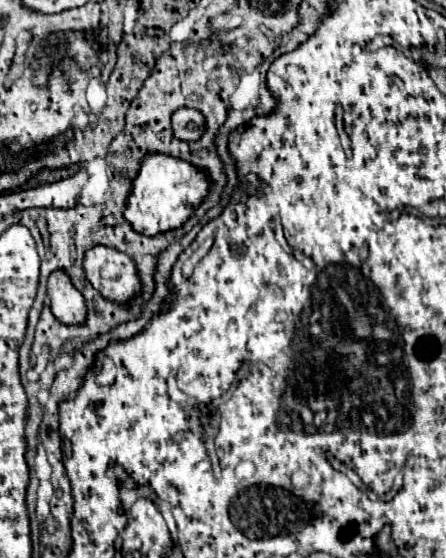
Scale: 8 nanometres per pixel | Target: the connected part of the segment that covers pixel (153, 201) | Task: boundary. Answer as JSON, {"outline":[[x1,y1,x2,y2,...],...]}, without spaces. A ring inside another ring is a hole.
{"outline":[[148,154,148,158,144,158,140,174,136,176,136,182,132,182,132,198,128,198,128,210,124,216,136,232,146,236,182,228,184,222,202,204,210,186,210,178,204,168,198,168,192,162,174,156]]}

